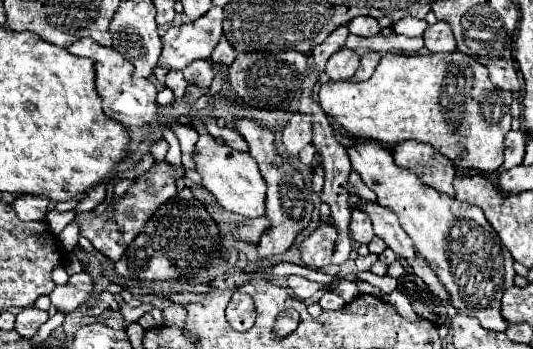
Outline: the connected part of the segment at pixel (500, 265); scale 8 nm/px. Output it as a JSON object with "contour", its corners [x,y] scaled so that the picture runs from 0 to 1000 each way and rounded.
{"contour":[[[672,401],[672,407],[657,413],[653,447],[660,464],[660,487],[668,499],[675,499],[679,521],[709,556],[709,585],[732,596],[747,619],[750,648],[773,682],[788,734],[795,734],[795,745],[803,745],[803,756],[811,756],[811,768],[818,768],[826,808],[841,825],[841,837],[848,848],[844,871],[863,894],[886,894],[886,905],[893,905],[912,946],[931,946],[931,951],[942,946],[946,951],[953,940],[953,923],[946,923],[938,905],[938,860],[942,860],[946,831],[964,819],[964,791],[968,791],[968,779],[961,768],[964,745],[961,745],[961,728],[938,693],[931,659],[908,625],[908,607],[897,590],[844,567],[841,556],[822,550],[818,539],[795,527],[773,487],[747,481],[735,458],[732,424],[720,413]]]}

